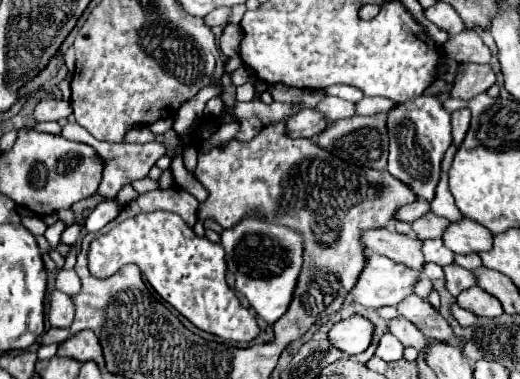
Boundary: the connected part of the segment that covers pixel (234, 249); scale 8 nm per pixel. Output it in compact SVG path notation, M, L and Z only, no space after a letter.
M248 215L240 221L240 225L222 233L222 247L226 251L228 271L236 277L236 291L250 301L250 307L266 323L272 325L278 321L292 301L292 291L302 267L300 235L286 227L268 225L266 221Z

